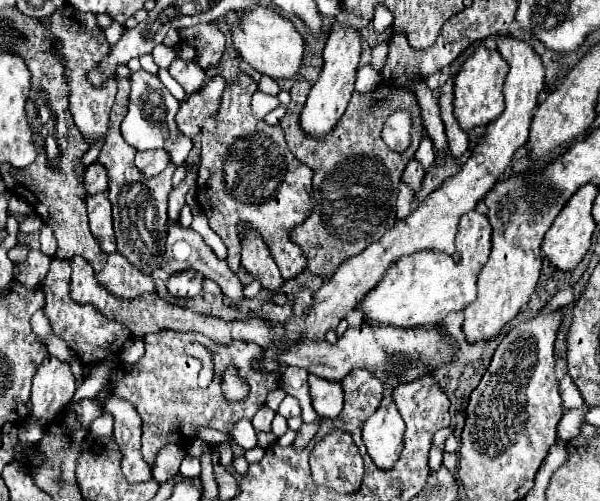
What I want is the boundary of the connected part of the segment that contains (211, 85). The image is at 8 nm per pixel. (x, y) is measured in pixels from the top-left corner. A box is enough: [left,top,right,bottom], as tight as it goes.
[176,75,226,137]

